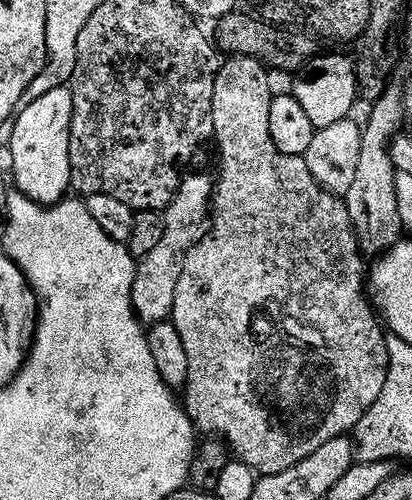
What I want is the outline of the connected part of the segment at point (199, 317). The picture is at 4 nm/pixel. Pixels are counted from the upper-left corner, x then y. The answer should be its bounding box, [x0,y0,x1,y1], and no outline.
[172,57,388,476]

